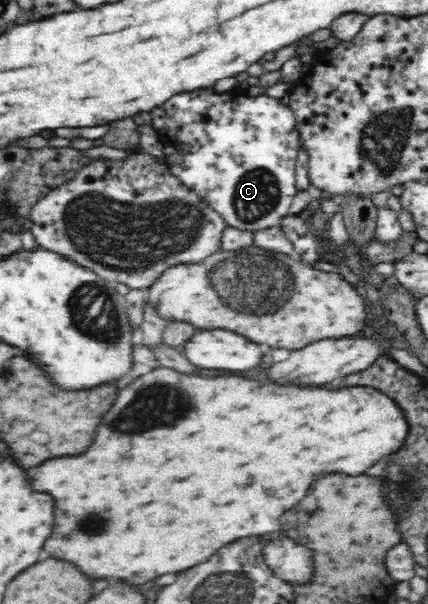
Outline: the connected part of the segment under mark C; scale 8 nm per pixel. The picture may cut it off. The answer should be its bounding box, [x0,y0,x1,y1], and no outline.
[151,87,301,232]

